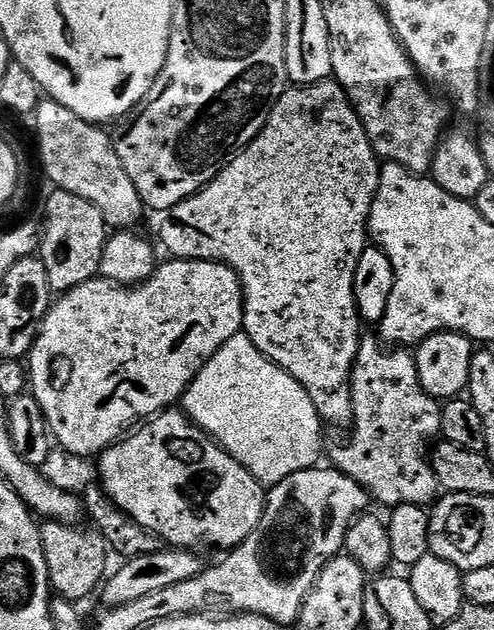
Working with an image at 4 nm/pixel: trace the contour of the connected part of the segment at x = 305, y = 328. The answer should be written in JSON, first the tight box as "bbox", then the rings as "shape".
{"bbox":[161,80,380,425],"shape":[[[321,80],[319,84],[287,87],[286,93],[276,102],[268,122],[240,155],[227,160],[222,173],[215,180],[208,182],[197,194],[184,202],[172,206],[170,211],[161,217],[162,244],[170,251],[171,257],[179,260],[214,260],[217,264],[227,266],[238,275],[242,283],[242,301],[244,302],[244,318],[242,331],[246,337],[259,348],[276,366],[283,368],[300,386],[308,390],[308,398],[318,411],[318,417],[327,425],[353,425],[352,390],[350,389],[350,371],[354,368],[354,359],[364,335],[364,324],[358,314],[354,297],[354,279],[356,278],[356,262],[360,262],[360,254],[368,246],[368,229],[370,227],[370,211],[378,189],[378,173],[380,161],[370,145],[370,136],[364,130],[356,110],[338,84],[337,80]]]}

